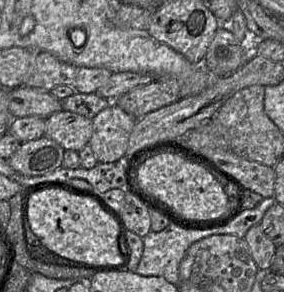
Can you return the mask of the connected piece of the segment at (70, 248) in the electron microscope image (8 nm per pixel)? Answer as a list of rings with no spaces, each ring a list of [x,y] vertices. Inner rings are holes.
[[[59,185],[44,186],[31,195],[26,217],[33,234],[60,257],[96,265],[117,264],[126,258],[122,222],[96,193]]]

